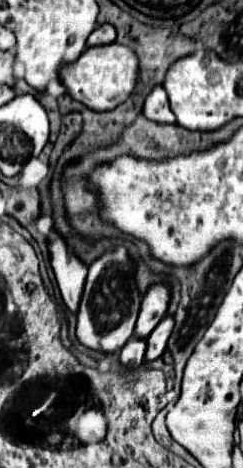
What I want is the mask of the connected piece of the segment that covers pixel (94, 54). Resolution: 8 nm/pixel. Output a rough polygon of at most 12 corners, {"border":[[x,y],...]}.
{"border":[[90,47],[62,71],[68,93],[112,111],[138,83],[130,47]]}

